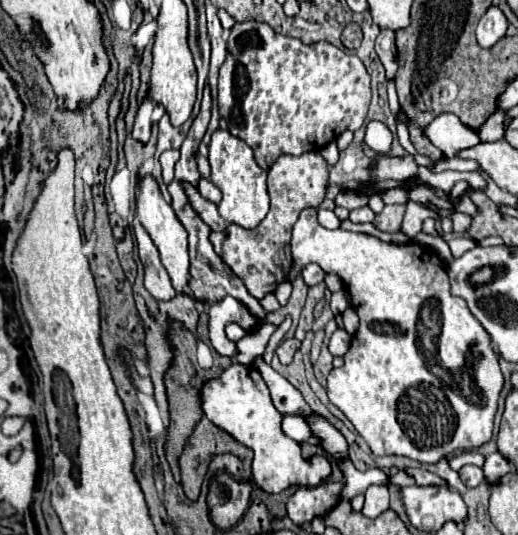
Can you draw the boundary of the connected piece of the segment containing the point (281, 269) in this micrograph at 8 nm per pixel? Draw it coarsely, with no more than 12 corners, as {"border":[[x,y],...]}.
{"border":[[320,152],[280,156],[270,210],[252,230],[210,232],[214,252],[254,298],[292,268],[290,232],[328,184]]}

